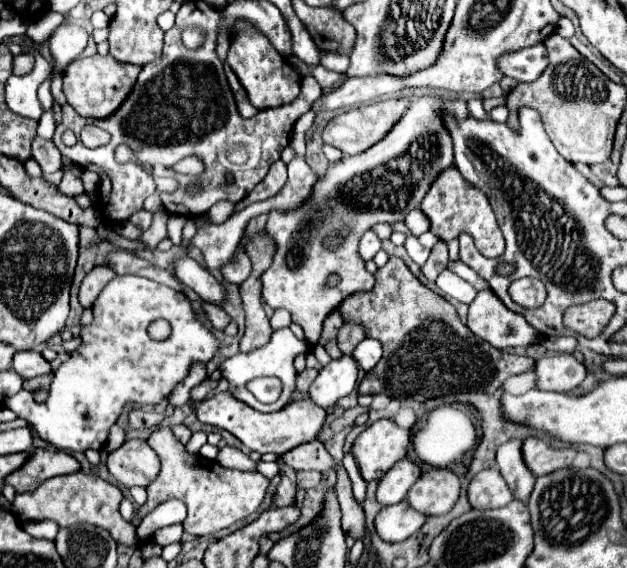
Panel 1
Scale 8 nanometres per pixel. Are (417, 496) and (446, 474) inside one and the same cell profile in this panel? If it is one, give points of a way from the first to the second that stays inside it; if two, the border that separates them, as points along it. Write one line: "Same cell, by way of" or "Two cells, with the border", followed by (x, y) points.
Same cell, by way of (437, 491)

